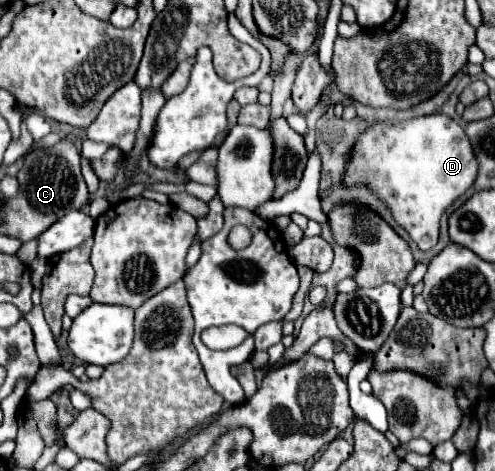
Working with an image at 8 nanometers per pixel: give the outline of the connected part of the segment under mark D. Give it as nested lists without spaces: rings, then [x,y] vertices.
[[[434,114],[410,118],[396,126],[370,126],[354,146],[344,182],[368,182],[388,202],[394,218],[412,240],[422,250],[430,250],[438,242],[442,214],[476,182],[476,176],[478,160],[462,126],[446,114]]]

